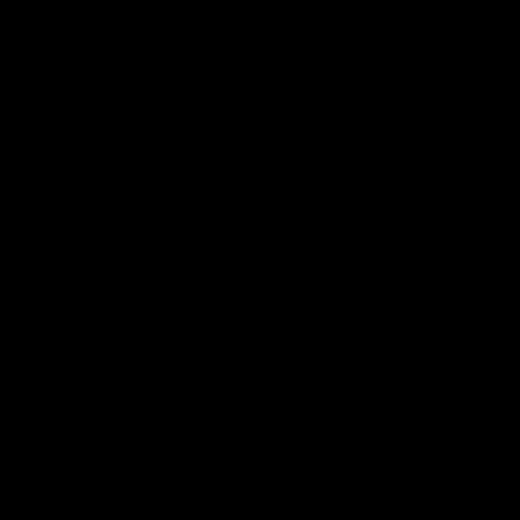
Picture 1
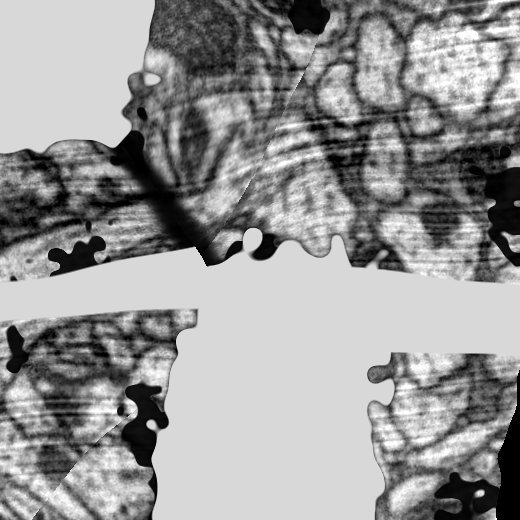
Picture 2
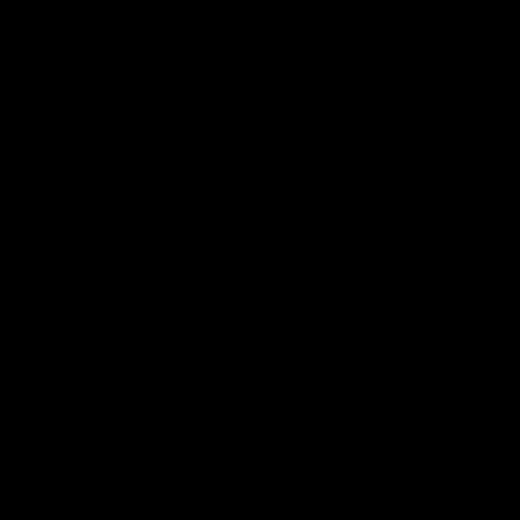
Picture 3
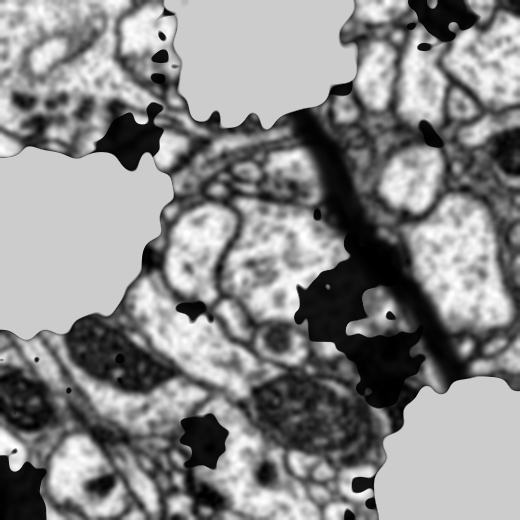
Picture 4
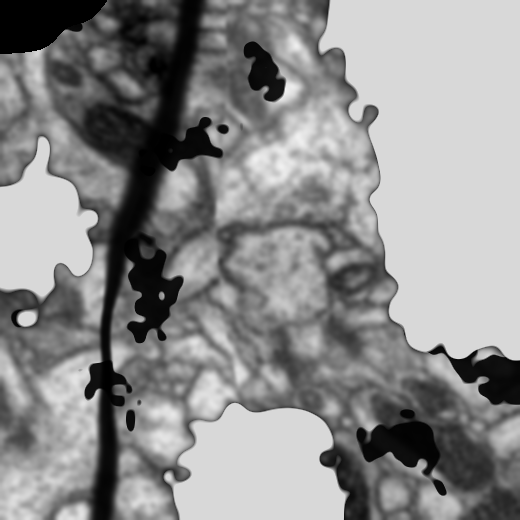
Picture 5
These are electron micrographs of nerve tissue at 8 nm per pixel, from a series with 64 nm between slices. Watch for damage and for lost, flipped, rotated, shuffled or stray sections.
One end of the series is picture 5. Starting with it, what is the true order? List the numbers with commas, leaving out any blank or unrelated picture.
5, 2, 4

